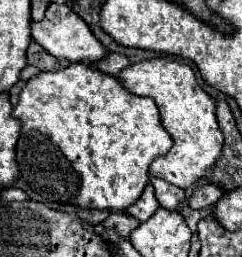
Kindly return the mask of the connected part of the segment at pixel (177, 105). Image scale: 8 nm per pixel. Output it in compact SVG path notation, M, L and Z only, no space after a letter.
M168 58L136 62L120 72L118 78L132 94L150 96L156 100L162 124L174 140L172 150L150 164L150 176L162 178L184 190L196 186L204 178L204 172L210 170L216 160L220 160L224 148L224 134L220 134L216 122L216 100L200 88L194 70L188 64L178 64L174 60L170 62Z

